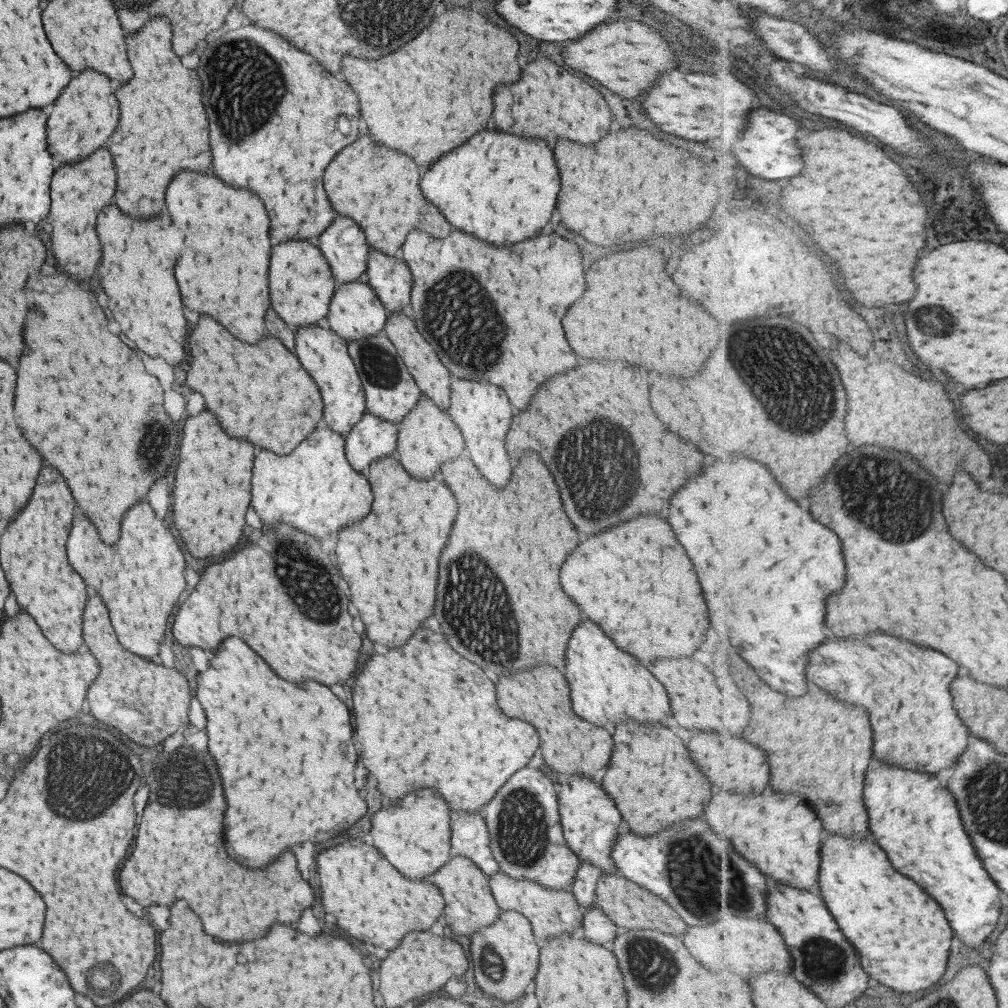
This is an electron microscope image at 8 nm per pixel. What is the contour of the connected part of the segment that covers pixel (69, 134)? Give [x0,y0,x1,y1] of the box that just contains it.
[46,70,120,170]

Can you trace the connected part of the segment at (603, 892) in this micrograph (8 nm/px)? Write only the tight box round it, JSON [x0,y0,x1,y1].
[595,872,686,934]

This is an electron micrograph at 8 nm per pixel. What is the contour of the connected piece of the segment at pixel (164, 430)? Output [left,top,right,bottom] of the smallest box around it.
[16,272,180,544]

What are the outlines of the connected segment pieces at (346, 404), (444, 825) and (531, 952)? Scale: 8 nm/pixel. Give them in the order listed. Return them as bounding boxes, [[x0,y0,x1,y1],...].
[[296,325,365,434],[372,790,450,880],[470,912,538,1002]]

